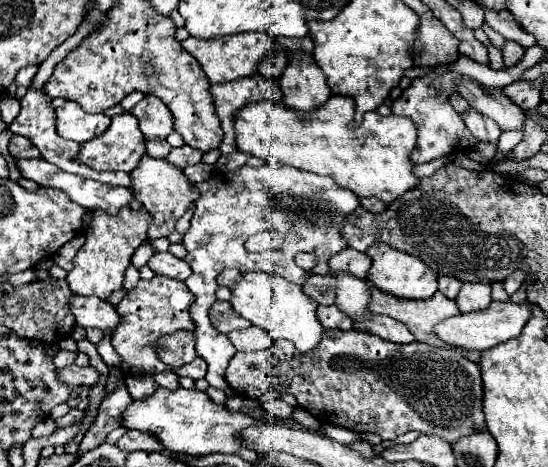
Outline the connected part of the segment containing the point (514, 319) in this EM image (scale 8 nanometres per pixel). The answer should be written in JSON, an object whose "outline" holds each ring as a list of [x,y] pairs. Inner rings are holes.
{"outline":[[[492,302],[486,310],[452,316],[452,318],[440,322],[434,330],[448,344],[456,344],[458,348],[482,352],[482,350],[488,350],[488,348],[492,348],[496,344],[502,344],[502,342],[510,340],[510,338],[520,336],[520,332],[526,326],[528,318],[530,318],[530,304],[528,302],[522,302],[522,304],[514,304],[514,302]]]}

